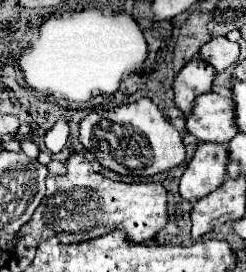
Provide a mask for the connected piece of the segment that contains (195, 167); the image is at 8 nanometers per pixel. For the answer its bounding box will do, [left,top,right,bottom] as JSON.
[179,143,229,203]

